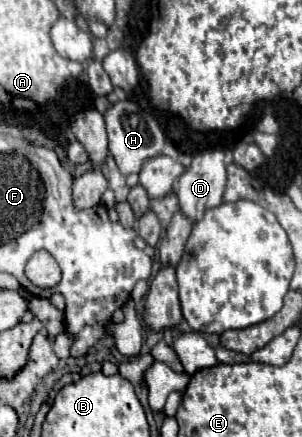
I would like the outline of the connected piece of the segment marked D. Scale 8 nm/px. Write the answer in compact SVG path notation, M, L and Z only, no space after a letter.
M210 149L198 153L176 185L180 211L190 221L198 223L208 209L218 207L222 203L224 183L226 183L224 151Z

